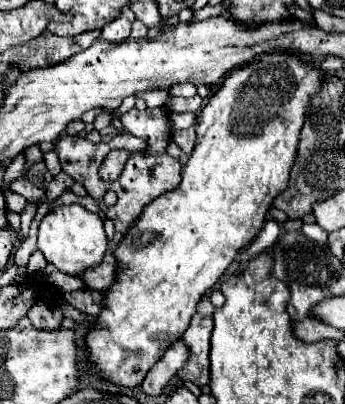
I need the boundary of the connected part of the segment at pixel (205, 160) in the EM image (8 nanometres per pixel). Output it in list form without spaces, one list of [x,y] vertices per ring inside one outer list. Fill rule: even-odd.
[[[265,54],[255,62],[249,62],[237,70],[233,70],[225,82],[221,84],[221,88],[213,94],[213,98],[209,100],[209,104],[201,110],[199,118],[197,118],[197,142],[195,148],[191,152],[191,158],[187,160],[185,168],[181,170],[181,184],[179,188],[165,192],[163,196],[159,196],[159,200],[153,200],[151,204],[147,204],[147,208],[143,210],[143,216],[139,216],[139,220],[125,232],[121,244],[115,248],[115,256],[117,256],[117,280],[113,282],[113,286],[109,290],[103,292],[103,308],[99,312],[99,316],[95,318],[93,326],[89,328],[87,336],[85,336],[85,346],[87,346],[87,360],[89,360],[89,368],[93,374],[97,374],[101,380],[107,380],[111,384],[117,386],[125,386],[125,388],[135,388],[143,382],[143,378],[147,376],[147,372],[151,370],[151,366],[163,356],[163,352],[183,336],[183,332],[189,328],[189,322],[195,314],[197,302],[217,284],[217,280],[225,274],[225,270],[229,268],[229,264],[233,262],[233,258],[237,256],[237,252],[247,246],[263,228],[265,224],[265,214],[273,202],[273,198],[283,192],[289,184],[289,170],[291,164],[295,160],[295,152],[297,152],[297,142],[299,142],[299,128],[303,126],[303,116],[305,116],[305,108],[309,104],[309,98],[315,96],[321,88],[321,70],[317,70],[315,66],[307,66],[305,62],[299,60],[299,56],[291,56],[291,54]]]

